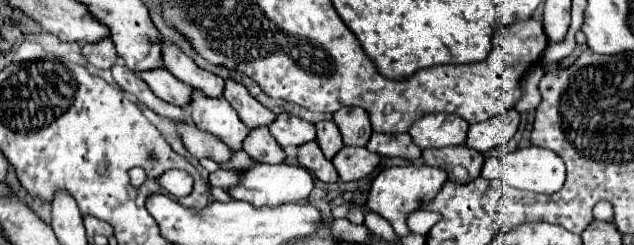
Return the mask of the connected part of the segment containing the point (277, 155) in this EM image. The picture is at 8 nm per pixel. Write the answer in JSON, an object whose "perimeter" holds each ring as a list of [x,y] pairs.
{"perimeter":[[[255,128],[249,132],[249,136],[243,140],[243,150],[257,162],[265,164],[283,164],[285,152],[283,148],[273,140],[267,128]]]}

